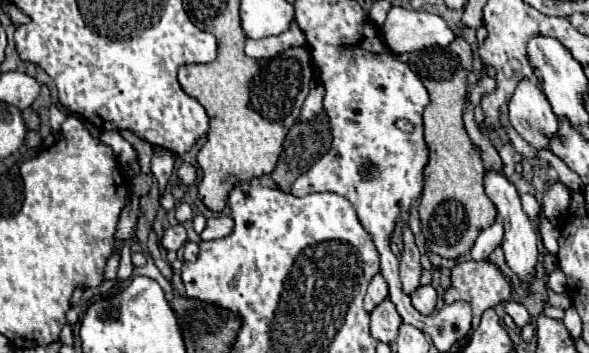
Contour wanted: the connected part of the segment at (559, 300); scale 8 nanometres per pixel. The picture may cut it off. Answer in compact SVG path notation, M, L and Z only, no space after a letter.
M548 289L548 301L550 301L550 305L560 307L560 309L572 307L572 301L570 301L570 297L568 297L566 293L564 293L564 295L556 295L556 293L552 293L550 289Z

